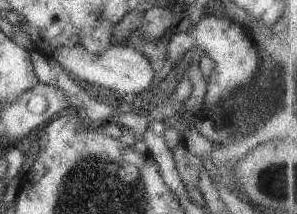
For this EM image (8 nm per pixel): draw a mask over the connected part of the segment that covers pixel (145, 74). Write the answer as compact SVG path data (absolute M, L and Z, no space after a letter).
M80 44L74 47L61 47L53 53L54 59L62 69L73 79L105 87L121 96L136 97L138 94L152 91L156 86L153 81L156 68L151 61L142 55L132 45L113 45L103 54L96 55L87 52Z

